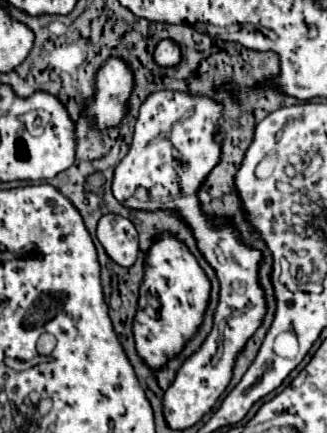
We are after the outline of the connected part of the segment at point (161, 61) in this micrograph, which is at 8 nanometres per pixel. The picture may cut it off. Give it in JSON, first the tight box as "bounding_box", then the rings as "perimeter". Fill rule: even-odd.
{"bounding_box":[153,39,181,67],"perimeter":[[[163,39],[155,45],[155,51],[153,51],[153,57],[155,57],[155,63],[159,67],[171,67],[171,63],[179,63],[181,61],[181,49],[175,41],[171,39]],[[169,57],[169,59],[165,59]]]}

